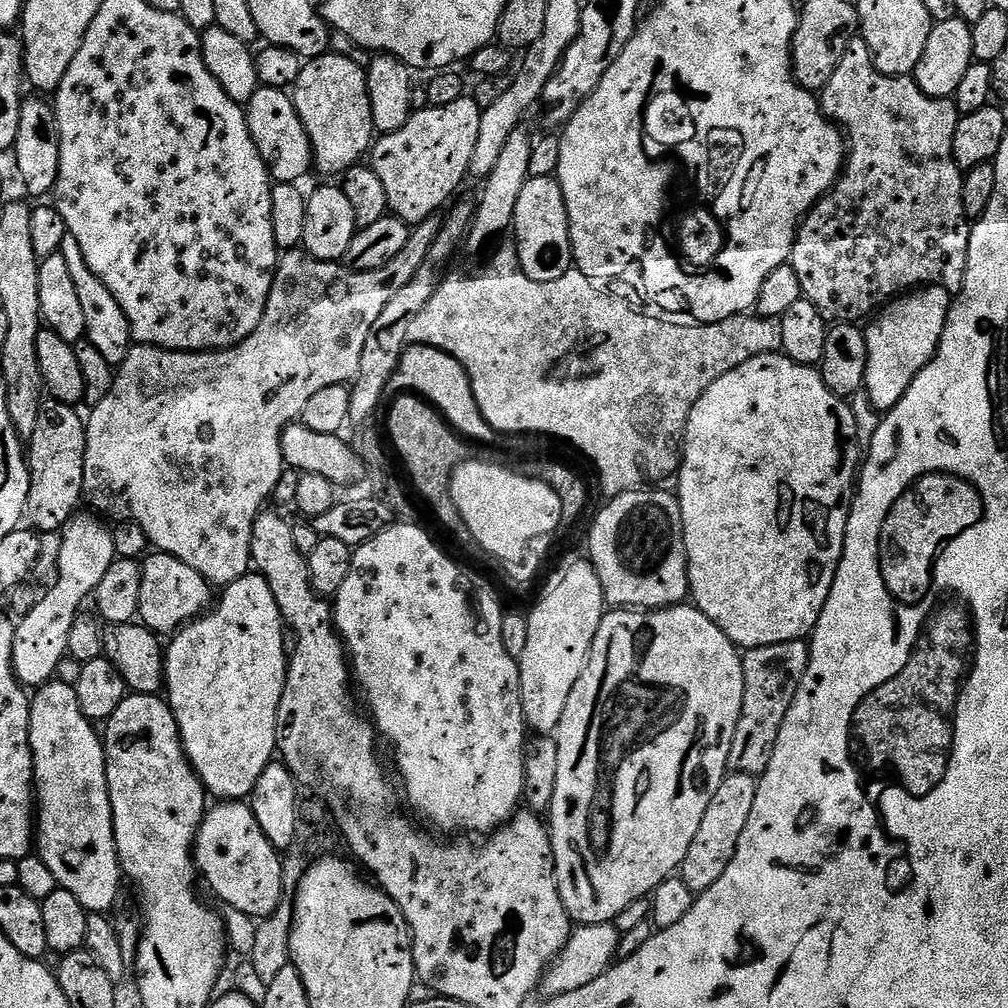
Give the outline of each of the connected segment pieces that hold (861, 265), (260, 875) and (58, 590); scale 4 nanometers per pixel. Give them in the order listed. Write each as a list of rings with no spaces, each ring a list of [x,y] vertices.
[[[857,38],[850,42],[850,46],[846,46],[846,54],[842,54],[842,62],[838,62],[838,70],[834,70],[830,82],[826,82],[826,86],[819,93],[818,107],[831,123],[839,126],[846,133],[846,163],[836,185],[810,209],[807,216],[801,220],[800,227],[796,230],[796,241],[792,247],[790,263],[794,274],[798,274],[803,299],[813,303],[825,324],[831,326],[834,324],[856,324],[860,322],[863,316],[869,315],[868,317],[871,317],[885,302],[921,286],[944,288],[953,294],[960,292],[968,265],[968,243],[972,230],[966,223],[964,207],[962,206],[964,172],[956,164],[954,158],[954,130],[962,115],[956,109],[955,99],[939,100],[926,95],[916,85],[912,76],[887,76],[882,74],[874,66],[872,55],[864,39]]]
[[[239,800],[216,802],[204,814],[196,835],[194,859],[199,875],[216,891],[224,904],[244,916],[263,918],[285,899],[284,862],[281,853],[262,834],[251,803]]]
[[[78,510],[67,520],[66,526],[61,529],[61,550],[56,561],[56,578],[50,590],[29,610],[28,614],[17,621],[14,638],[14,658],[12,666],[20,683],[28,688],[37,688],[48,683],[55,677],[59,662],[67,657],[70,629],[80,615],[82,604],[95,593],[102,582],[103,575],[110,570],[110,566],[118,558],[114,550],[112,528],[97,513]]]

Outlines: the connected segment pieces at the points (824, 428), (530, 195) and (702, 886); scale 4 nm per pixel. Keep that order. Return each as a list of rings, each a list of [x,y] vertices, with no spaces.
[[[771,352],[758,358],[750,358],[750,362],[742,362],[734,370],[722,374],[722,378],[718,378],[718,382],[711,384],[702,398],[694,402],[694,410],[690,410],[690,418],[684,431],[684,451],[678,473],[678,499],[688,559],[688,590],[694,607],[706,614],[710,622],[717,624],[722,634],[726,634],[726,638],[730,638],[737,648],[747,650],[774,646],[778,642],[803,640],[816,629],[842,558],[848,510],[861,467],[862,447],[849,401],[833,394],[830,386],[826,386],[819,367],[800,365],[785,354]]]
[[[531,177],[522,186],[522,194],[518,194],[518,206],[514,210],[512,228],[516,237],[514,243],[526,278],[534,278],[534,282],[558,282],[558,278],[569,275],[573,271],[572,239],[568,225],[568,211],[559,180]]]
[[[729,772],[714,798],[710,798],[710,806],[706,806],[706,818],[702,818],[702,826],[698,826],[698,834],[694,834],[694,842],[690,842],[690,850],[686,850],[684,863],[678,872],[692,893],[699,894],[710,890],[722,874],[726,874],[726,866],[734,858],[734,850],[738,850],[738,838],[742,838],[742,830],[750,818],[750,809],[754,807],[754,794],[758,794],[757,777],[741,772]]]

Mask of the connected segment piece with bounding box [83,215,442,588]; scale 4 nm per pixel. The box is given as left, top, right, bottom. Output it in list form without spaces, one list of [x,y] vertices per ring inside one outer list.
[[[434,215],[415,225],[409,231],[406,246],[402,246],[402,250],[398,250],[398,254],[394,254],[394,258],[390,258],[390,262],[386,262],[386,266],[378,270],[356,272],[343,263],[334,260],[319,260],[303,250],[285,251],[276,266],[276,277],[258,330],[254,330],[253,334],[233,347],[216,349],[215,352],[182,352],[154,347],[151,344],[133,345],[123,364],[117,367],[116,380],[111,386],[110,394],[91,409],[92,414],[91,416],[89,414],[85,425],[87,448],[83,486],[87,503],[92,503],[91,507],[105,517],[110,516],[117,521],[137,522],[138,526],[145,530],[149,543],[157,551],[170,553],[185,562],[191,569],[202,573],[214,586],[224,588],[247,575],[252,564],[253,522],[265,507],[264,502],[267,499],[270,500],[275,493],[278,479],[286,467],[284,455],[281,452],[281,434],[289,424],[299,419],[302,410],[306,410],[306,401],[312,395],[318,394],[318,390],[326,386],[348,384],[356,379],[358,366],[362,362],[362,350],[366,346],[366,338],[370,338],[370,330],[374,322],[378,322],[378,314],[382,314],[386,302],[390,302],[390,298],[394,298],[394,294],[398,294],[398,290],[402,290],[402,286],[406,286],[406,282],[410,282],[410,278],[414,278],[414,274],[418,274],[418,270],[426,263],[430,246],[434,246],[440,233],[441,223],[441,217]]]

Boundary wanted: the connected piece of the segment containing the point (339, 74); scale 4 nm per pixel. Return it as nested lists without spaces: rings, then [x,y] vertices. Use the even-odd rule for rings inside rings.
[[[325,54],[305,63],[298,82],[291,89],[292,103],[312,143],[315,171],[336,178],[357,167],[374,143],[371,102],[367,94],[365,69],[350,58]]]

